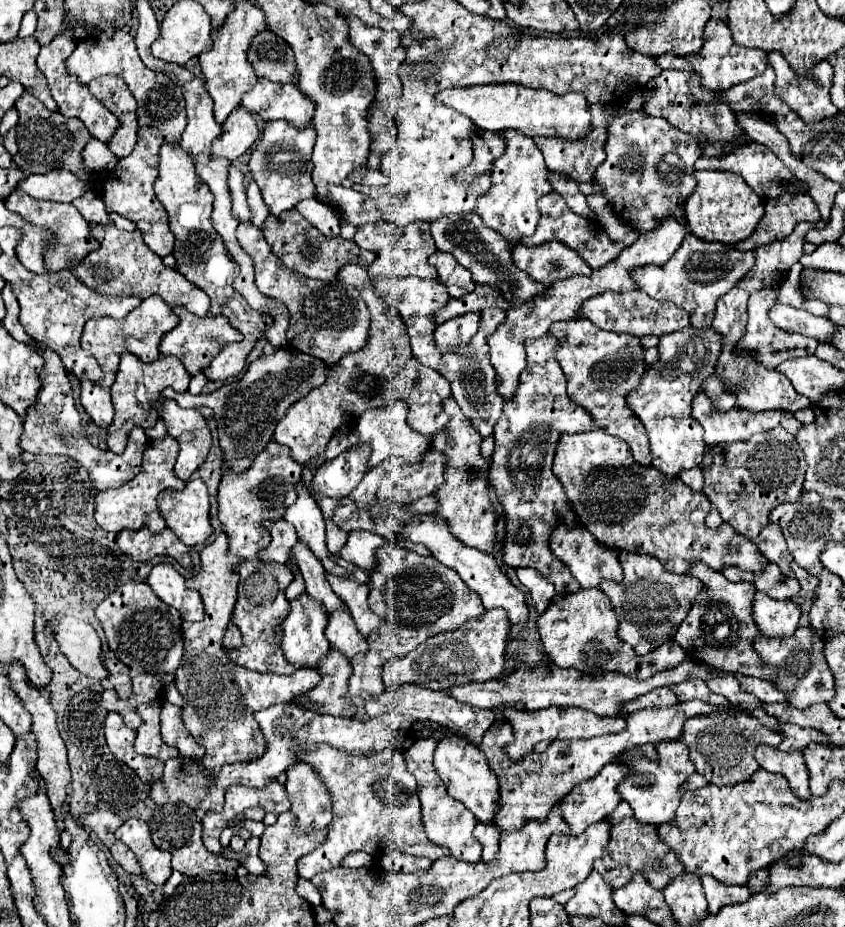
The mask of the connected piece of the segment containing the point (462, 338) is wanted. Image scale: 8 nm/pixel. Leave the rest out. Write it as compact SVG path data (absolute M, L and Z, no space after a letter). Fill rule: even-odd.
M480 311L464 313L458 317L452 317L436 327L436 345L440 349L458 349L458 345L468 345L468 341L476 335L480 323Z

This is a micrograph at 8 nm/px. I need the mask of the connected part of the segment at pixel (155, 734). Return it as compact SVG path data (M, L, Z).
M164 699L138 707L138 713L144 719L144 725L138 727L138 737L134 741L134 749L140 755L154 757L154 759L160 759L160 761L168 761L168 759L180 757L180 753L178 753L176 747L166 745L160 737L160 711L162 711L162 705L164 705Z

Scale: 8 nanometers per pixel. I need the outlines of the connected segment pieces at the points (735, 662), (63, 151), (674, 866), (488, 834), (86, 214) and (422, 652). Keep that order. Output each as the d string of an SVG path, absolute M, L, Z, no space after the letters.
M700 561L692 563L688 573L692 577L698 577L704 589L694 599L686 619L680 623L674 637L676 643L692 661L706 661L728 673L752 675L772 681L772 673L776 673L776 669L764 669L764 665L760 665L760 657L752 653L752 637L760 633L756 629L756 623L752 621L752 597L756 593L756 589L752 589L752 583L732 583L722 573L710 569Z
M24 91L22 97L16 101L16 111L20 115L16 127L12 127L8 131L8 135L2 139L4 147L8 149L8 153L12 155L14 163L26 173L44 173L44 171L52 171L58 167L64 167L72 173L76 173L80 179L86 179L84 175L84 165L82 165L82 149L88 143L88 139L92 139L92 135L84 129L84 123L80 119L68 119L64 115L50 113L42 101L38 101L32 93Z
M620 801L618 807L608 815L610 823L610 841L604 849L604 855L594 863L594 869L610 883L612 889L618 889L624 885L624 881L630 881L636 873L644 875L654 889L664 889L672 877L678 877L684 873L684 867L680 861L676 861L676 853L668 849L668 845L660 845L656 841L656 825L644 825L632 817L632 809L626 801Z
M476 823L474 829L474 837L480 841L484 853L482 853L482 861L492 861L492 857L496 857L496 849L498 849L498 837L500 831L496 829L494 823Z
M88 191L84 197L76 199L76 201L74 201L74 207L80 211L80 215L82 215L90 225L94 225L94 223L110 225L110 223L112 223L110 217L108 217L108 213L106 213L106 209L104 209L102 197L96 195L94 191Z
M504 609L484 611L482 617L466 621L466 625L462 625L454 633L440 633L418 645L406 657L388 659L382 667L384 687L396 689L404 683L416 683L430 689L444 689L452 685L464 685L476 679L494 679L504 671L504 649L510 625L512 623Z

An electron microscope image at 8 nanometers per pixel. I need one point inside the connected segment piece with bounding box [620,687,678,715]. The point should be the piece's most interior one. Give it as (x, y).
(662, 697)

